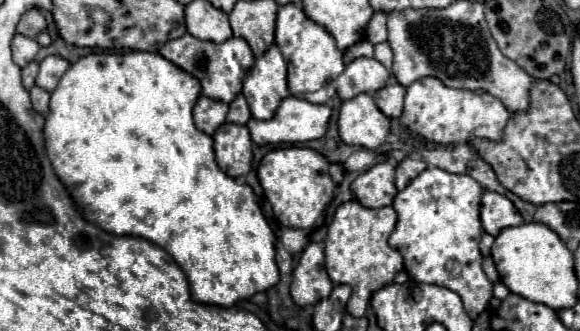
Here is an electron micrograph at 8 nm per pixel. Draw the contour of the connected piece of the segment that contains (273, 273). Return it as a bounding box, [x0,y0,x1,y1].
[44,50,278,308]

